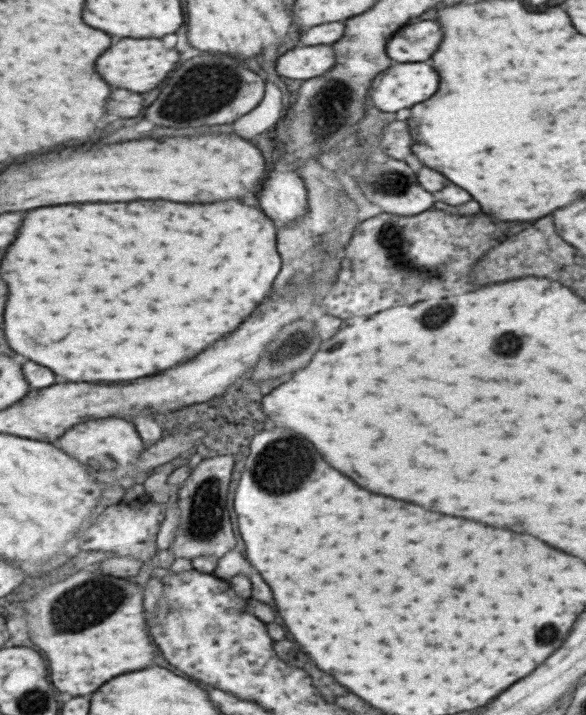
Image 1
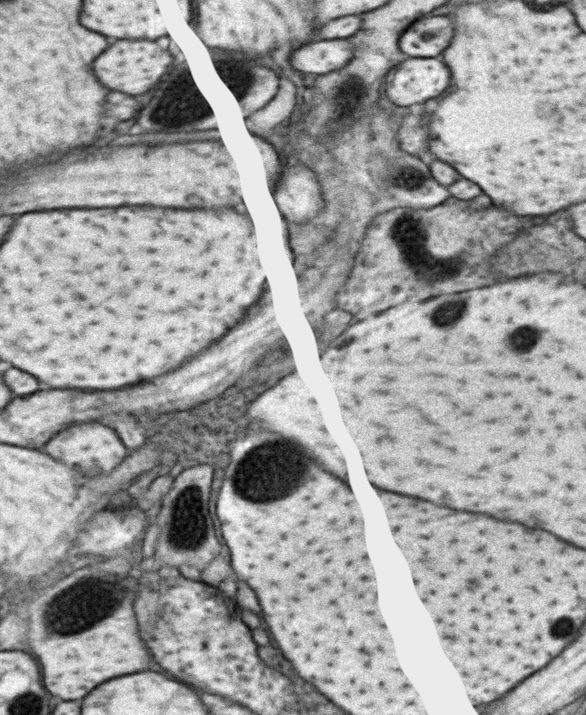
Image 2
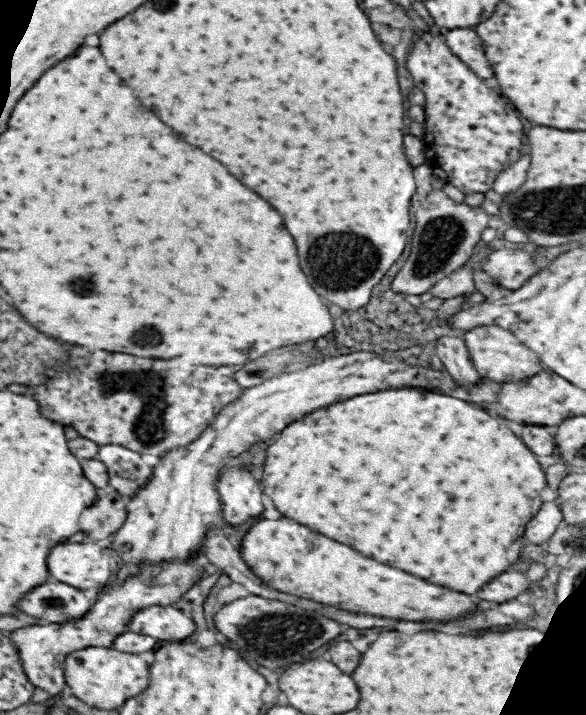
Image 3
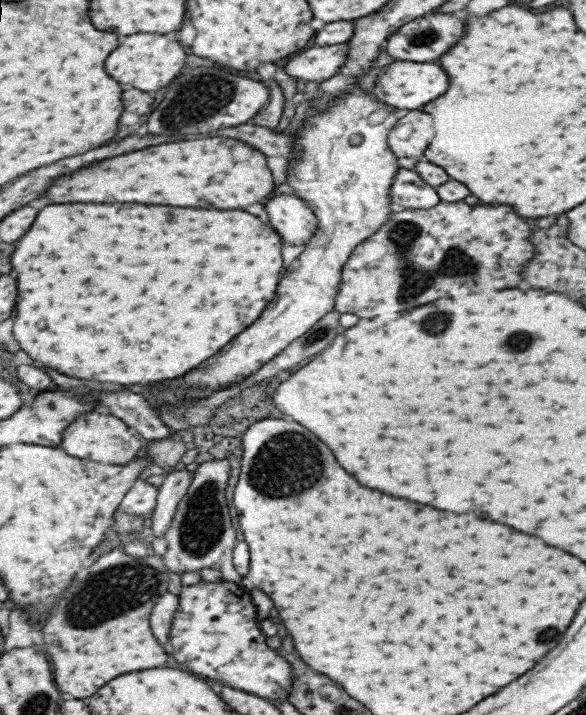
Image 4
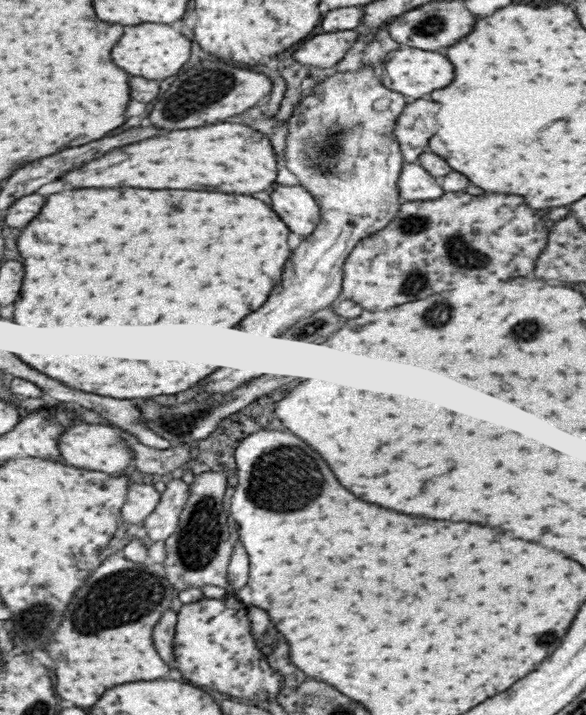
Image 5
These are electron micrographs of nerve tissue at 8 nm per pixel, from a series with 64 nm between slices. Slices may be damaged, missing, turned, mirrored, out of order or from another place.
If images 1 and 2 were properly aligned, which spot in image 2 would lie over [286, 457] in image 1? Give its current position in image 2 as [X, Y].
[271, 463]

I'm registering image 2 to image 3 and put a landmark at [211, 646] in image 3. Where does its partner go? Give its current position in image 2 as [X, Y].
[271, 55]

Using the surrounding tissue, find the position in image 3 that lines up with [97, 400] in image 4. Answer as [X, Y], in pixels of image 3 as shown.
[490, 393]

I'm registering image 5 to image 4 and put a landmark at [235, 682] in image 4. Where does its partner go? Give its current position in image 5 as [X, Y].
[232, 695]

